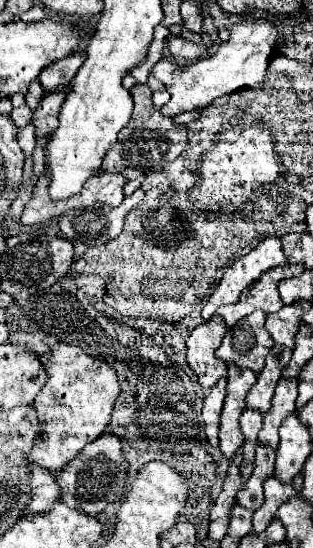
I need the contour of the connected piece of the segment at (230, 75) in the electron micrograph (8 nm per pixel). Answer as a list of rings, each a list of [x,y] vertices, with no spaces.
[[[245,17],[245,19],[237,21],[229,31],[231,31],[229,41],[221,43],[217,53],[211,55],[209,59],[201,59],[189,67],[177,67],[163,59],[155,63],[155,67],[151,69],[151,75],[155,79],[161,79],[167,85],[167,91],[171,93],[171,101],[161,107],[163,115],[175,117],[183,111],[207,107],[215,97],[263,83],[269,63],[275,57],[273,53],[285,41],[285,37],[279,33],[279,25],[273,25],[271,19]]]

